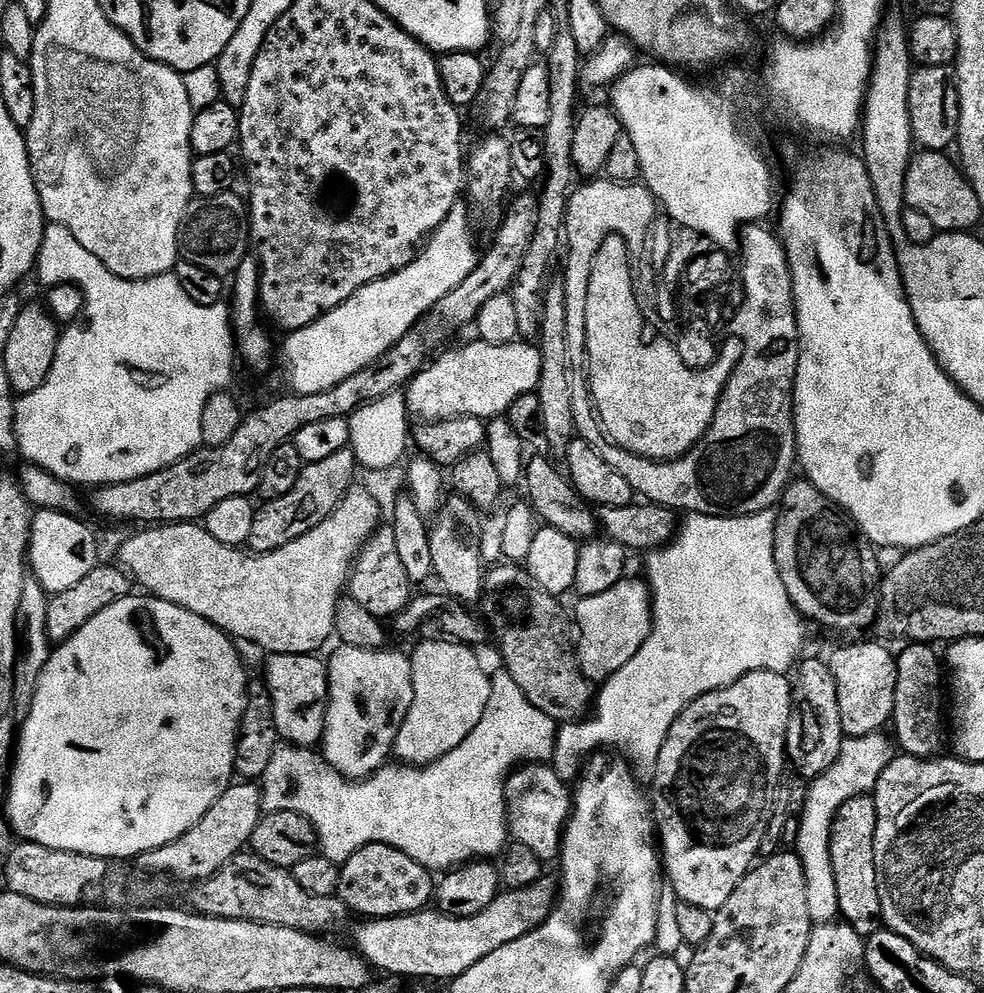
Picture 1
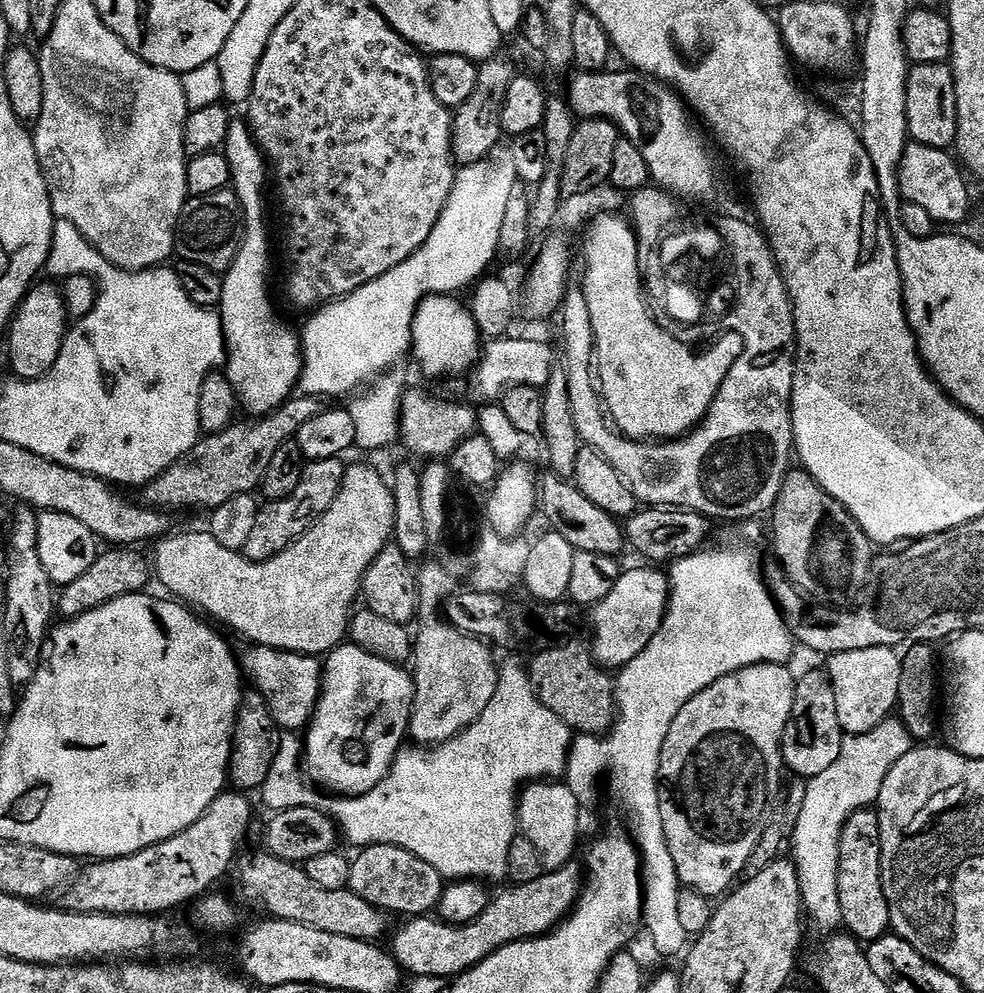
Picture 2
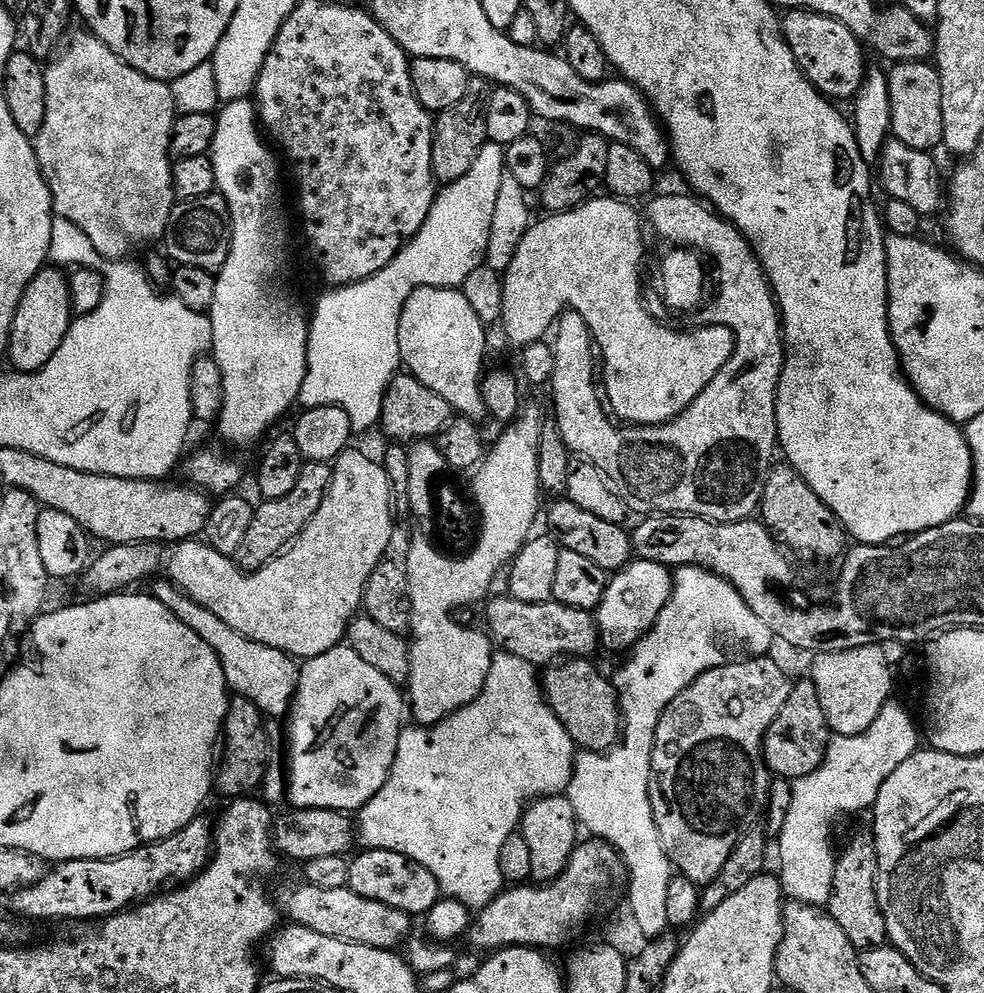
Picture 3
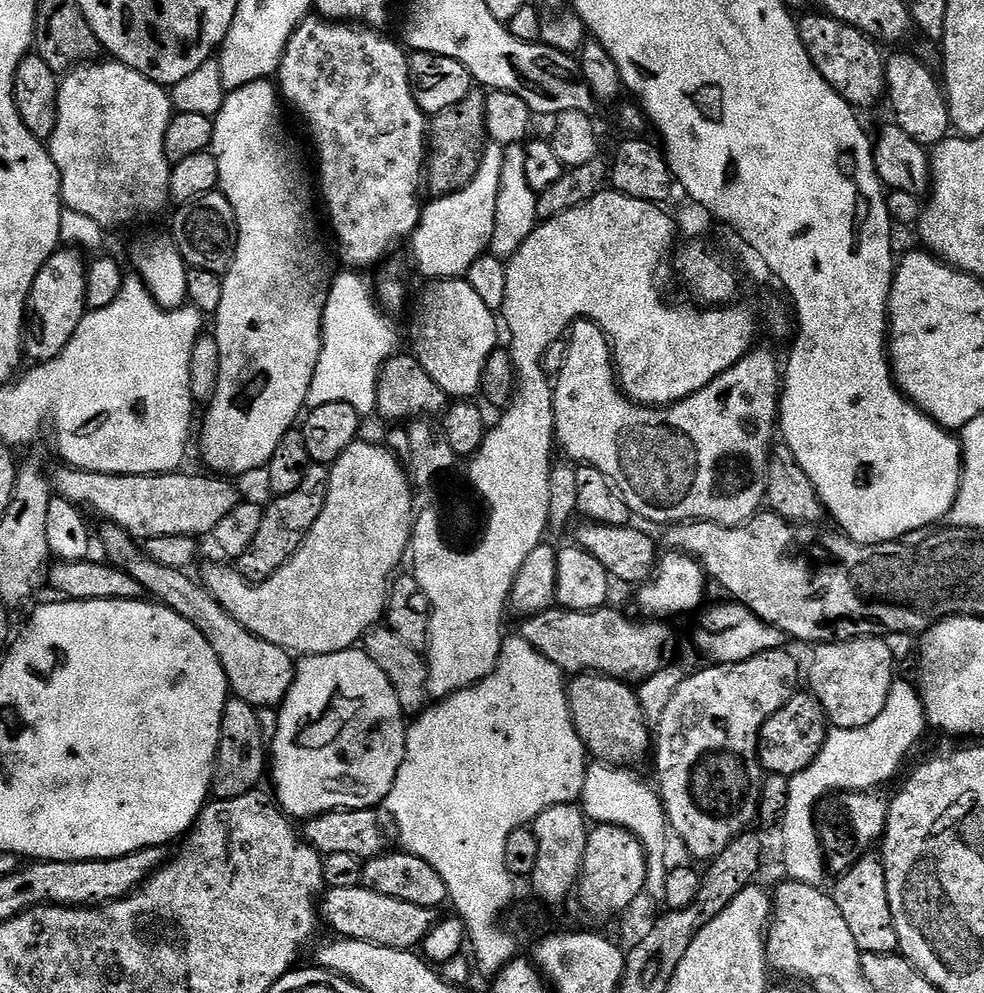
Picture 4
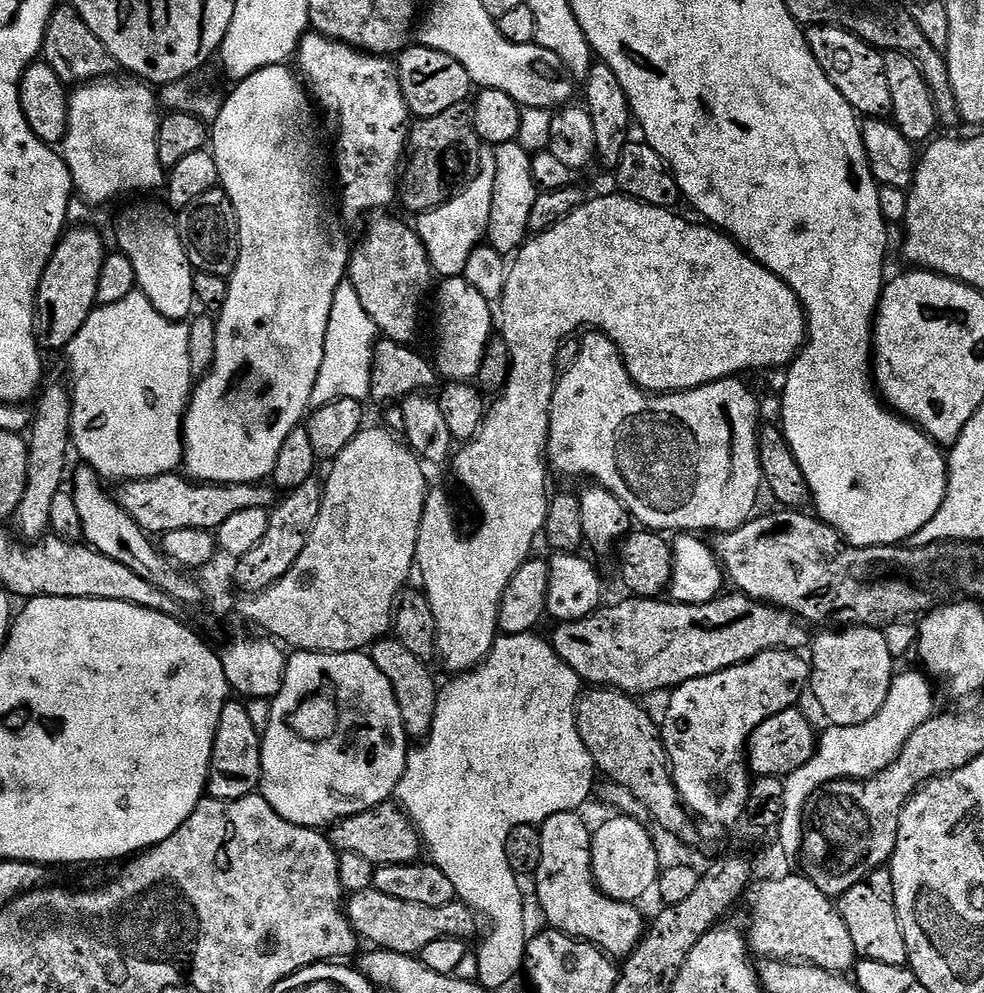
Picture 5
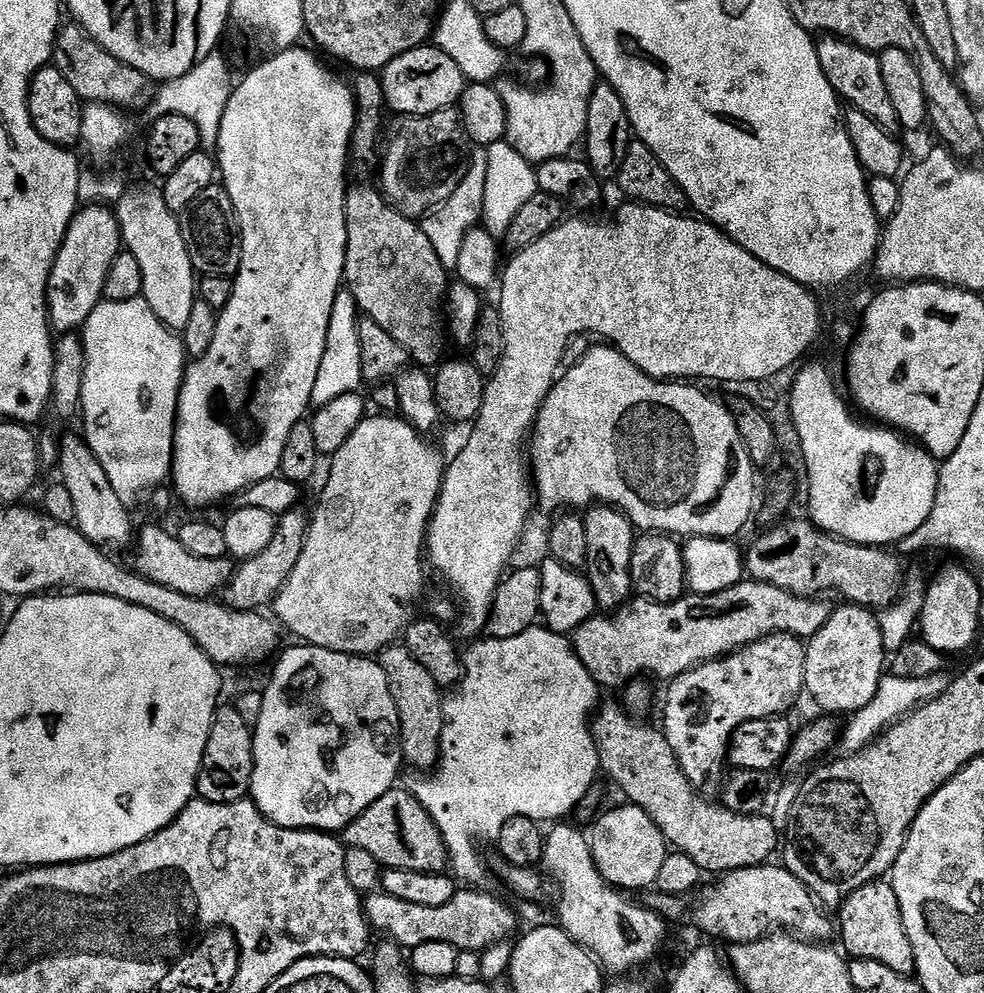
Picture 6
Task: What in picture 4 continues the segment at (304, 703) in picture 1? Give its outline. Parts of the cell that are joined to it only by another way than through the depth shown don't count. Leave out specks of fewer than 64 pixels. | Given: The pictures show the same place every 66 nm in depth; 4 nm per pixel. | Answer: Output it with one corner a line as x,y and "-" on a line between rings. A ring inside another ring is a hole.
105,523
104,529
101,530
100,536
98,532
98,544
104,547
107,563
115,564
126,574
130,574
130,578
134,578
134,582
138,582
138,586
142,586
145,593
153,601
159,602
173,608
178,614
182,614
182,618
186,618
186,622
190,622
199,632
206,638
206,642
210,642
210,646
214,650
214,654
218,654
218,662
222,662
222,670
226,670
226,678
228,679
228,687
231,695
235,699
242,702
250,702
257,710
265,710
264,708
275,709
283,704
286,694
290,690
290,686
296,677
296,664
294,663
293,653
286,651
284,648
274,646
274,642
266,642
261,636
256,636
250,630
246,630
237,622
228,611
218,603
218,601
209,594
203,583
194,581
188,577
187,571
179,572
178,570
170,570
170,566
162,566
158,562
154,562
146,555
137,541
132,539
132,535
126,530
122,530
117,524

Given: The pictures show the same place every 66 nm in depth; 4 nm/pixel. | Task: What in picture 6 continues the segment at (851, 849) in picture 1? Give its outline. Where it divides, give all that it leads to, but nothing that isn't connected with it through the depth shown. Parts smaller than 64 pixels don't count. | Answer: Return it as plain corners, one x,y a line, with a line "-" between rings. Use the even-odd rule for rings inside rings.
881,878
854,890
854,894
839,905
838,912
838,940
840,936
844,943
843,951
851,959
882,962
882,966
890,966
890,970
898,970
898,974
907,976
915,973
914,946
910,946
910,934
906,934
906,926
902,922
898,894
894,894
894,886
887,879

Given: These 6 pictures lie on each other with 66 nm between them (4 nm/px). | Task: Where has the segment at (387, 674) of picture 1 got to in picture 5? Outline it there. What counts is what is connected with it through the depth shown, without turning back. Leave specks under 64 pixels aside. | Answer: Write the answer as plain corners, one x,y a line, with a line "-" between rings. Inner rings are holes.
367,651
301,652
288,656
282,690
272,697
268,725
263,725
259,791
286,822
303,828
327,829
337,820
370,810
393,799
406,770
410,737
398,710
390,678
374,666

